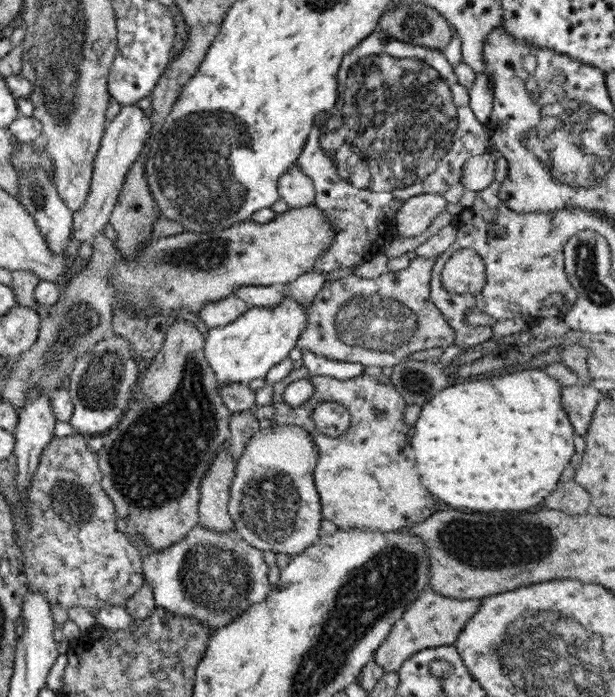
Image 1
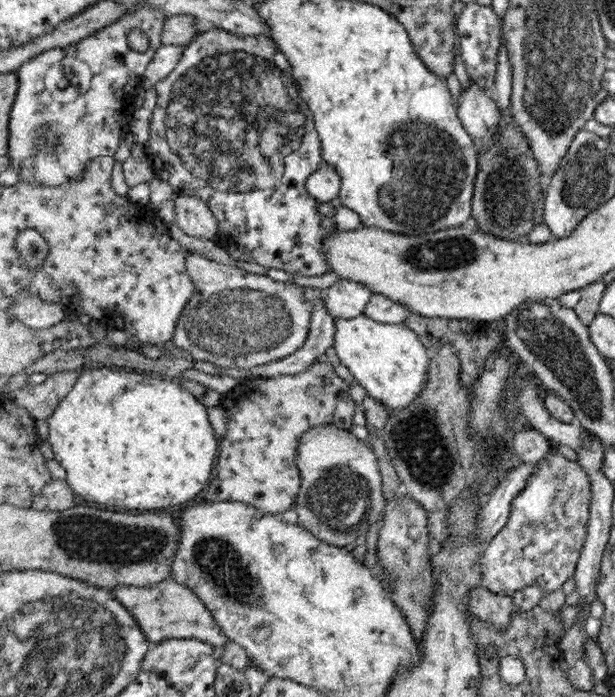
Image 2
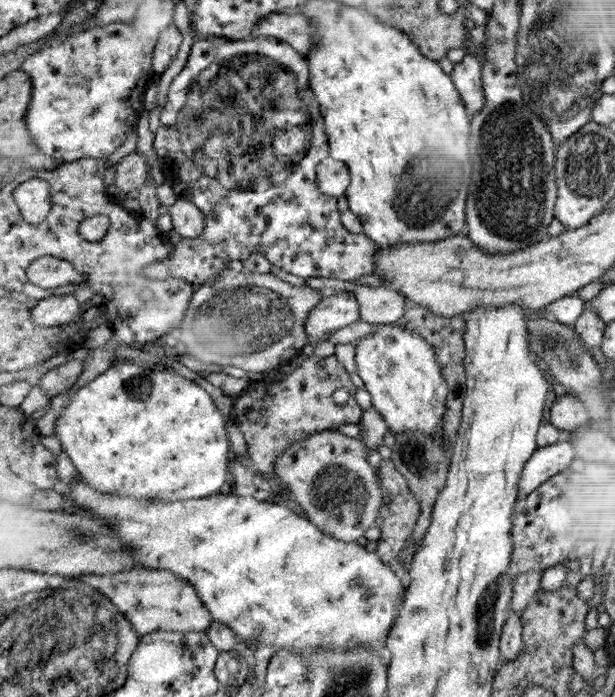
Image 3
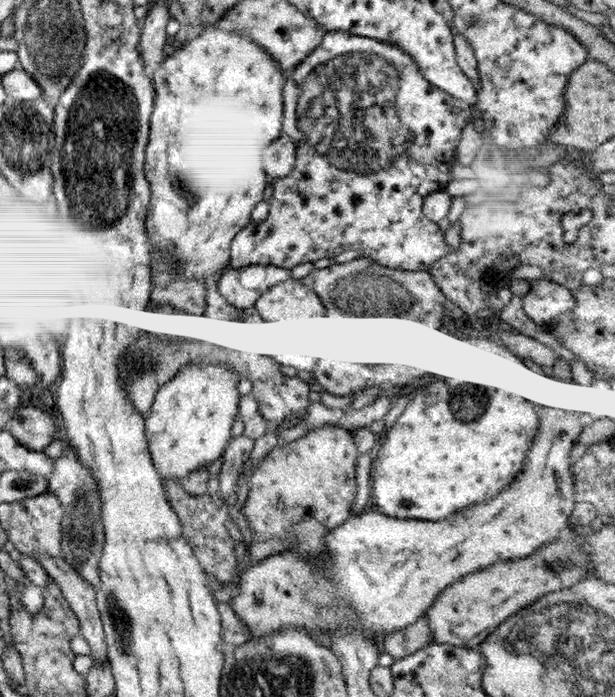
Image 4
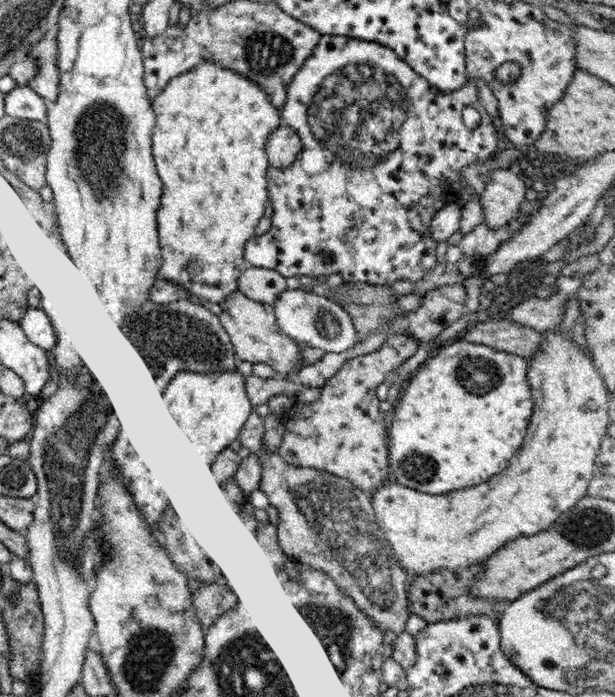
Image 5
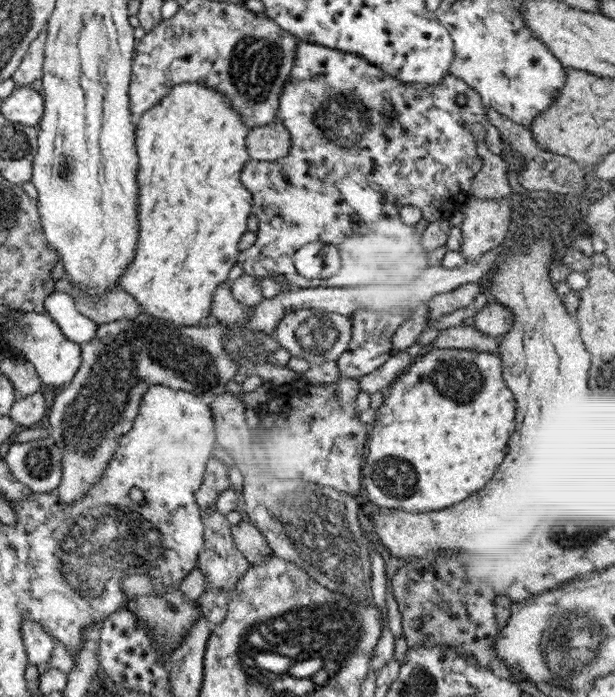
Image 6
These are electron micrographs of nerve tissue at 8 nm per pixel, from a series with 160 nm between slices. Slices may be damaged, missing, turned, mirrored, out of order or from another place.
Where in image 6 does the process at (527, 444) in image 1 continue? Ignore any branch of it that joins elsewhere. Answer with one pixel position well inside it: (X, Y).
(439, 437)

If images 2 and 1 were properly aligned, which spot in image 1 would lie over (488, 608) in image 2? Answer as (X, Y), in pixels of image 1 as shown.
(126, 608)

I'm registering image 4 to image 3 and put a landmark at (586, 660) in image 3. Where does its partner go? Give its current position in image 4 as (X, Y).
(26, 673)

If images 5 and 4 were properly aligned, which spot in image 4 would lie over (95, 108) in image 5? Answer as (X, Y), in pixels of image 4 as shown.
(93, 91)

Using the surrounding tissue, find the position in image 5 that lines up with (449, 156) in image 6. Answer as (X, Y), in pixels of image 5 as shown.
(457, 150)

